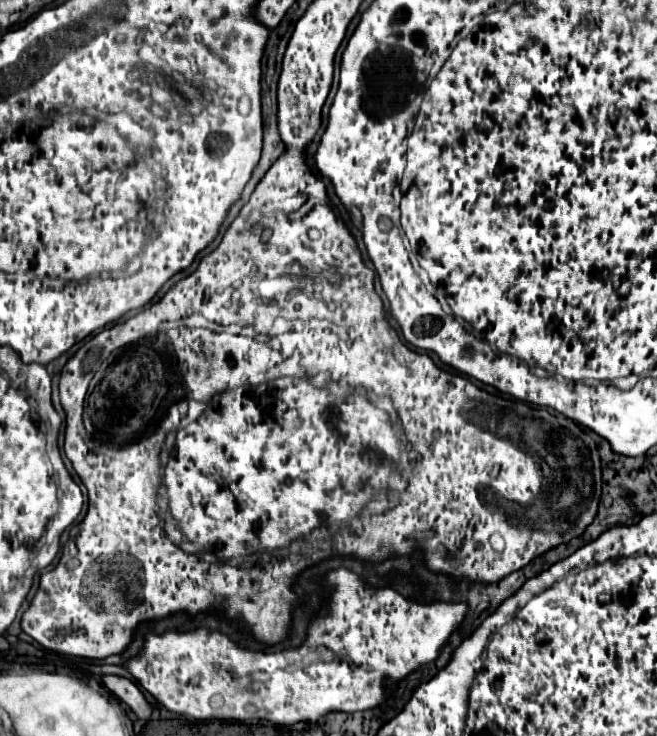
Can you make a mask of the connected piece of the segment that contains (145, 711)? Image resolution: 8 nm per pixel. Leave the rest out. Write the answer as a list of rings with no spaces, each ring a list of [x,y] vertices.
[[[103,675],[103,685],[115,693],[123,703],[127,703],[131,707],[131,711],[139,717],[139,719],[147,719],[151,715],[151,707],[149,703],[145,701],[143,693],[139,691],[139,687],[125,679],[125,677],[117,677],[117,675]]]

